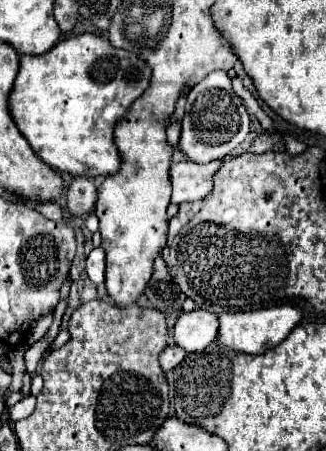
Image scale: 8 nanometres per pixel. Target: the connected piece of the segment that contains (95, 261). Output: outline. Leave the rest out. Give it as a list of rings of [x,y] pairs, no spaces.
[[[94,248],[86,258],[86,274],[94,284],[104,282],[104,250]]]

